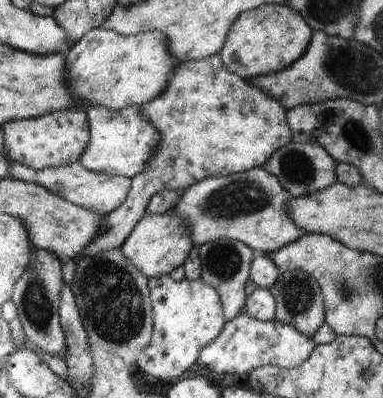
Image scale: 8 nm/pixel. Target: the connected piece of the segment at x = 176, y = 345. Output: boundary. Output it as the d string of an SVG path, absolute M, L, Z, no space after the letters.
M167 274L152 278L152 302L156 302L156 342L140 354L140 368L158 380L172 382L196 364L202 350L226 328L227 318L219 292L201 279L176 281Z

